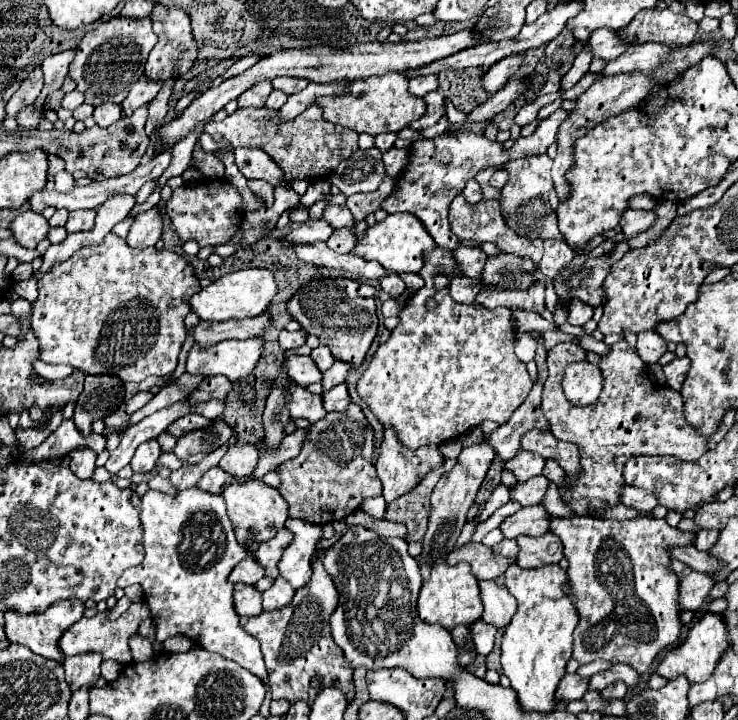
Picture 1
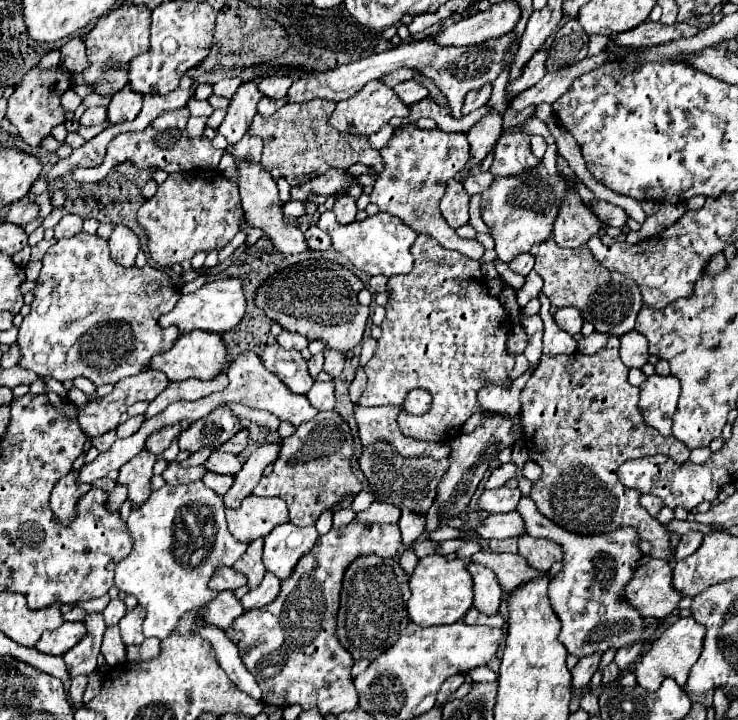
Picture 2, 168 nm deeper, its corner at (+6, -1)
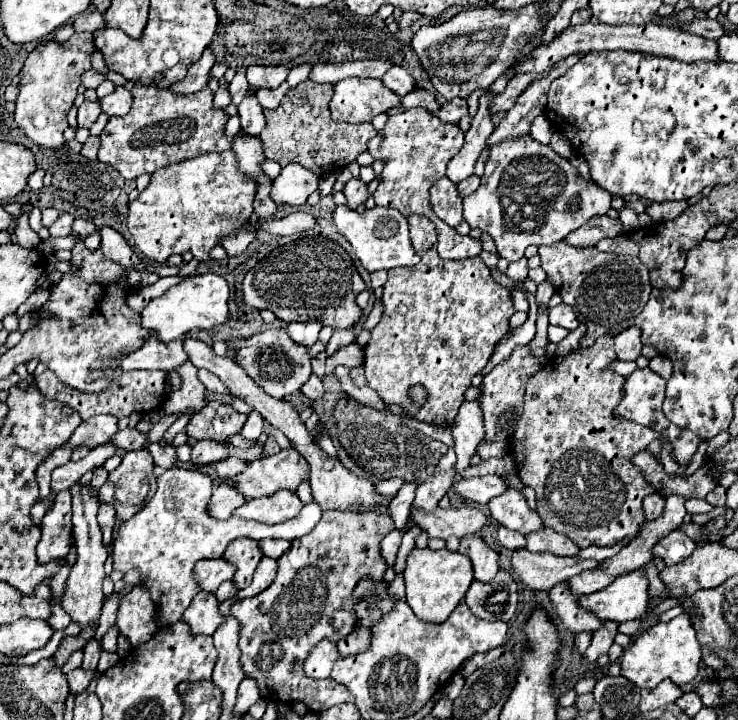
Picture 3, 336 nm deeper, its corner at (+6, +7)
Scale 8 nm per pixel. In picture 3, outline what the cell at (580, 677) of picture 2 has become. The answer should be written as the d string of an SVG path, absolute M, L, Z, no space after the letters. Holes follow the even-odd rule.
M612 623L612 625L604 625L604 629L598 629L594 635L592 635L592 643L590 647L586 649L584 657L594 663L600 655L608 653L610 645L614 643L614 635L618 633L618 623Z

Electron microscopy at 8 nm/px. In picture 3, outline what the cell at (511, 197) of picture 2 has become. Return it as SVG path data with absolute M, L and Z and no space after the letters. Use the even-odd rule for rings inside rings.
M524 137L490 147L480 187L464 197L464 219L470 227L480 227L492 235L500 257L518 261L528 245L562 241L590 217L606 215L612 209L610 203L612 195L586 181L568 159L556 155L548 145ZM488 169L492 169L490 175Z

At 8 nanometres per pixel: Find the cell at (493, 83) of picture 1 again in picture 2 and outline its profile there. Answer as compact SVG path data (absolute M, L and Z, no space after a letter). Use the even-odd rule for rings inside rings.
M484 85L480 91L468 93L468 97L464 99L464 105L462 105L462 115L468 115L470 111L484 107L490 99L490 93L492 93L492 85Z

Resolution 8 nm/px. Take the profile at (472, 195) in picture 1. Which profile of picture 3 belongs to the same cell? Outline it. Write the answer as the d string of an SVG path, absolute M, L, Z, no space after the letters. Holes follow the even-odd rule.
M448 177L436 181L430 189L430 201L434 213L446 221L450 227L458 227L462 223L462 195Z

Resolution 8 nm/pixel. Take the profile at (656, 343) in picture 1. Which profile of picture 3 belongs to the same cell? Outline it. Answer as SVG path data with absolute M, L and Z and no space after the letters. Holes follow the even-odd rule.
M628 327L614 337L616 355L620 361L636 361L642 355L642 333L638 327Z

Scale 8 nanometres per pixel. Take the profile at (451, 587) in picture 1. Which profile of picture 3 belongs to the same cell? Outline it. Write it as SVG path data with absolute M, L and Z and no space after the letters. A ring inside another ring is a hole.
M412 549L404 569L406 581L406 601L414 615L428 623L444 623L450 613L464 599L470 583L474 581L472 563L462 553L454 553L450 549Z

